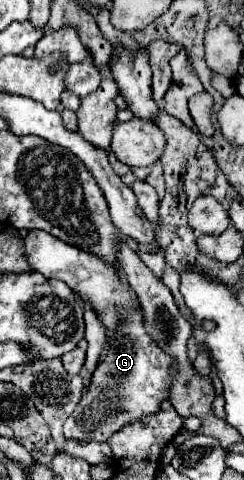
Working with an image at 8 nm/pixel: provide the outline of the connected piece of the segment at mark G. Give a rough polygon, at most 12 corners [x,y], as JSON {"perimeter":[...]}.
{"perimeter":[[43,230],[25,254],[107,328],[65,438],[107,442],[169,400],[173,358],[101,256]]}

